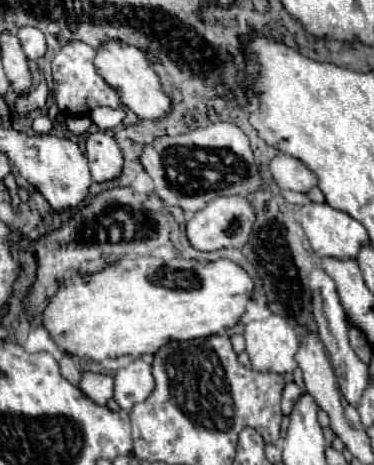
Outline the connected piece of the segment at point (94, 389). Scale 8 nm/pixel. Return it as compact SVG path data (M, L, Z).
M83 371L81 373L81 381L79 381L79 389L93 403L107 407L109 401L113 399L113 377L111 375L103 375L103 373Z

